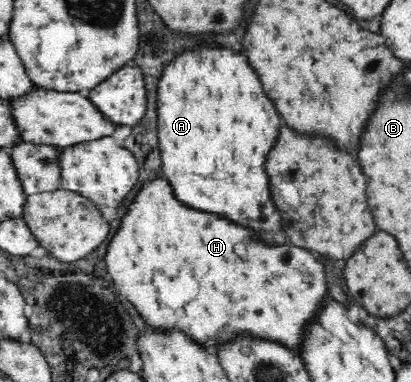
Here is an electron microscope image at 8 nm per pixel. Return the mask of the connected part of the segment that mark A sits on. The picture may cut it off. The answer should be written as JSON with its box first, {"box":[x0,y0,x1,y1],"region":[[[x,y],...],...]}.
{"box":[156,44,284,243],"region":[[[198,44],[194,48],[184,50],[182,54],[178,54],[174,60],[170,60],[160,76],[158,82],[158,106],[156,107],[157,113],[157,139],[159,140],[159,147],[161,150],[161,162],[164,175],[170,179],[174,192],[177,194],[178,200],[186,202],[190,208],[196,210],[204,210],[204,212],[220,212],[225,218],[240,222],[244,226],[255,228],[257,234],[262,235],[262,239],[272,241],[272,243],[284,242],[284,233],[280,230],[280,220],[278,220],[278,211],[272,206],[270,202],[270,189],[266,174],[264,174],[264,162],[266,162],[266,154],[270,150],[270,146],[274,146],[274,138],[278,134],[278,128],[282,124],[274,102],[264,94],[262,90],[262,82],[258,80],[258,74],[252,70],[248,58],[232,48],[222,48],[222,46],[214,46],[214,44]]]}

